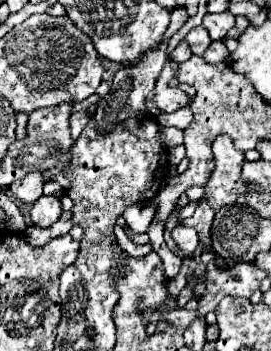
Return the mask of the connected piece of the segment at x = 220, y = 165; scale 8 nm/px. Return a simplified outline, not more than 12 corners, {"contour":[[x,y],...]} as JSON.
{"contour":[[226,135],[212,145],[216,167],[204,201],[216,209],[234,203],[246,185],[244,155]]}

